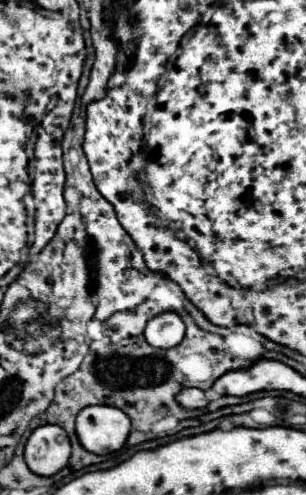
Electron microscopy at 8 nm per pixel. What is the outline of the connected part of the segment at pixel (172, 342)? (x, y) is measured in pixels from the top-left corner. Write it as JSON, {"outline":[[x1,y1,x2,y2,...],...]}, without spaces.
{"outline":[[165,311,147,321,143,335,149,345,159,349,169,349,181,343,185,335,185,323,175,311]]}

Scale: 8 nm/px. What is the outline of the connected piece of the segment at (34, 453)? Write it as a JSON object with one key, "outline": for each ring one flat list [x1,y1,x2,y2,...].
{"outline":[[61,425,37,427,25,443,25,461,37,475,51,477,61,471,71,457,71,443]]}

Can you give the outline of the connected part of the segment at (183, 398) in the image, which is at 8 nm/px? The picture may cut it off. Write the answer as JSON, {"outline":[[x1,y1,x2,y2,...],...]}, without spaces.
{"outline":[[191,389,191,391,183,391,177,395,177,401,187,407,187,409,197,409,197,407,205,407,207,405,207,397,203,391]]}

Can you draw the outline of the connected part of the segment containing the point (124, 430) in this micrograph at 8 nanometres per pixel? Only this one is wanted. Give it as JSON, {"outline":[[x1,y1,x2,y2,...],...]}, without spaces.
{"outline":[[89,405,77,415,77,437,87,451,97,455,121,449,129,431,129,417,113,405]]}

